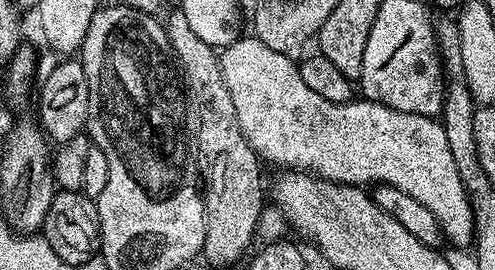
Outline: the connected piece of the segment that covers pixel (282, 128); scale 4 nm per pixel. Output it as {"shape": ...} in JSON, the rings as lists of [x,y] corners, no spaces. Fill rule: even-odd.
{"shape":[[[243,35],[239,38],[239,40],[232,43],[227,48],[224,48],[222,52],[218,54],[219,59],[219,66],[221,67],[221,75],[225,79],[225,87],[229,87],[229,95],[233,95],[233,107],[237,107],[237,123],[241,127],[241,131],[245,135],[245,139],[249,143],[249,147],[253,147],[253,151],[258,153],[260,158],[264,162],[272,161],[275,165],[283,165],[279,167],[286,167],[288,170],[291,171],[306,171],[308,173],[314,173],[317,177],[323,177],[326,181],[336,181],[339,185],[353,185],[356,187],[367,187],[370,186],[372,183],[382,183],[385,185],[392,185],[393,187],[397,187],[401,192],[405,195],[413,195],[413,199],[417,199],[417,203],[422,203],[424,207],[429,207],[429,211],[433,211],[433,215],[437,215],[437,223],[443,229],[443,236],[446,238],[448,242],[452,246],[455,247],[467,247],[476,240],[477,232],[475,229],[475,210],[471,207],[471,199],[467,196],[467,189],[463,186],[461,181],[461,175],[458,174],[457,163],[453,161],[453,151],[449,151],[449,139],[445,139],[445,131],[443,130],[443,123],[442,120],[433,118],[433,117],[426,117],[425,115],[413,115],[412,113],[406,113],[405,111],[397,111],[393,107],[389,107],[388,105],[382,105],[380,101],[368,101],[366,99],[356,99],[350,101],[349,103],[345,103],[342,105],[341,103],[329,103],[329,99],[321,99],[321,95],[316,95],[312,91],[309,86],[307,86],[303,80],[301,79],[301,75],[299,74],[299,66],[296,64],[292,58],[287,57],[281,51],[273,51],[273,47],[265,47],[265,43],[261,43],[258,37],[254,35]]]}

